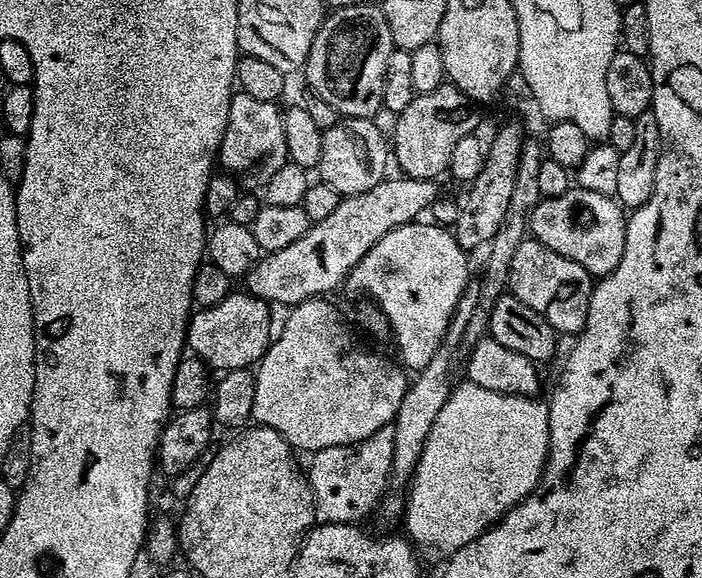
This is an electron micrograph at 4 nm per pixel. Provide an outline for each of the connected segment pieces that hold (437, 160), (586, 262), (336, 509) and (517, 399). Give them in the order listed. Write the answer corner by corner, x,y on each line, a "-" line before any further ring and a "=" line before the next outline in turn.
451,82
440,84
429,93
419,93
395,117
396,129
390,132
390,152
404,176
415,180
436,180
448,172
450,154
462,138
473,135
480,124
477,105
=
573,186
566,194
544,198
533,209
528,227
531,239
578,262
594,278
609,276
626,250
628,216
615,195
606,192
=
391,423
382,426
376,433
370,434
364,441
356,444
330,446
311,453
312,465
307,465
308,484
312,487
312,497
316,507
316,524
354,524
364,521
372,511
385,499
384,491
388,480
393,479
392,463
394,462
394,428
=
467,382
457,383
434,419
416,471
407,485
408,502
406,498
402,519
413,545
441,552
441,557
447,558
477,540
540,485
549,446
550,418
548,405
543,399
482,390
482,386

